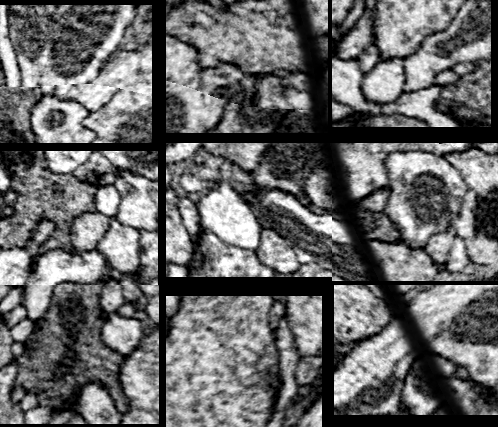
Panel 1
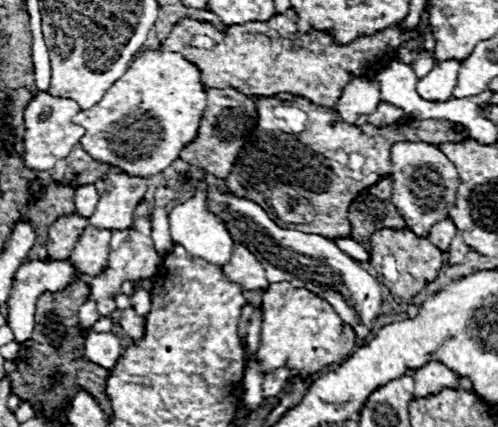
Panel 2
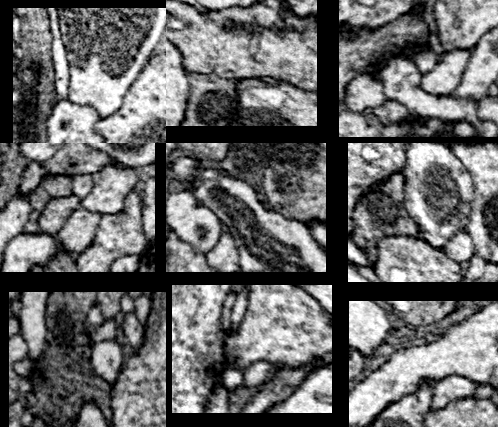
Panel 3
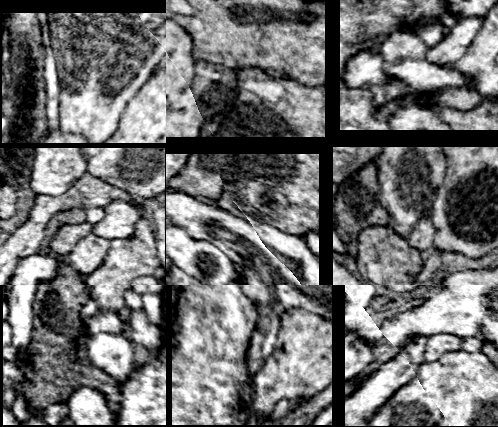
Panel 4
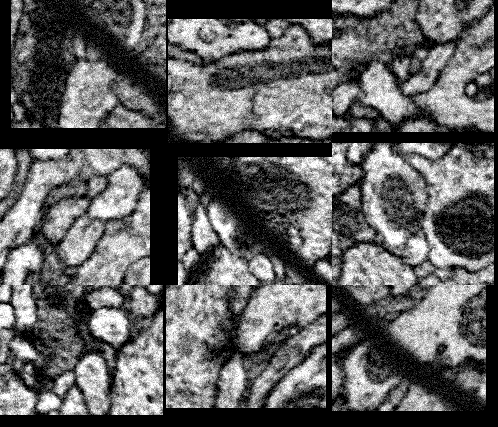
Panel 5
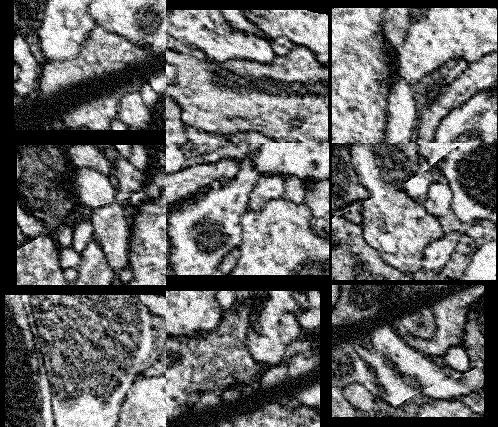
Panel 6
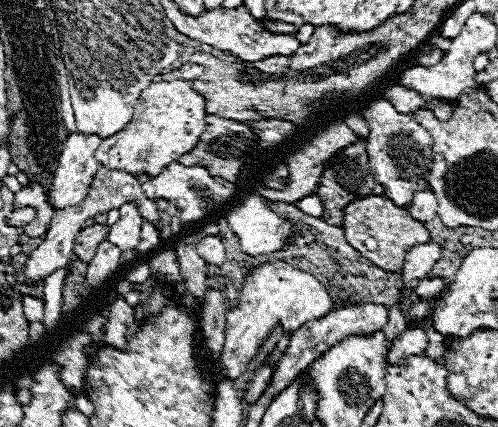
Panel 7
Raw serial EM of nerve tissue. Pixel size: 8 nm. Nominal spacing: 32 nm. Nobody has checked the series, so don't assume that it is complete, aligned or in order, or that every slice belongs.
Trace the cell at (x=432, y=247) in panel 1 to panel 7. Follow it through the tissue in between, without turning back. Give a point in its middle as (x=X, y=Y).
(x=424, y=206)

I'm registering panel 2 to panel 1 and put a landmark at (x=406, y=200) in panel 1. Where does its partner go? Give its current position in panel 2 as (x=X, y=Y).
(x=408, y=192)

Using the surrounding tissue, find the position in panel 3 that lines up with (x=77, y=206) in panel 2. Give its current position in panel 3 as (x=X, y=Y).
(x=71, y=191)

